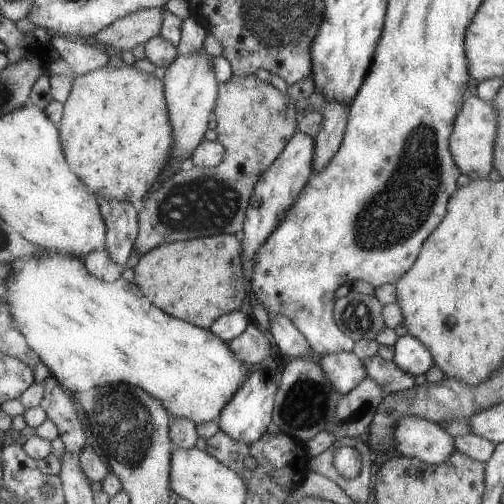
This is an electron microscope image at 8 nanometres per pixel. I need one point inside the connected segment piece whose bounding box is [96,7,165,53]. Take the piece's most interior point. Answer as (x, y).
(137, 28)

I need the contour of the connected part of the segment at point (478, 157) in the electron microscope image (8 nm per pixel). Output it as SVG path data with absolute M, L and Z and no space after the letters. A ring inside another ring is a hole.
M467 96L452 124L448 144L457 168L470 180L485 179L491 172L491 152L494 151L496 128L497 112L491 102L480 100L476 96Z

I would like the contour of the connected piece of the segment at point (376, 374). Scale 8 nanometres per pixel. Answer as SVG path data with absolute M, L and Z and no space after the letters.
M376 354L360 361L364 366L366 377L378 383L385 394L408 389L414 385L414 377L400 371L393 361L383 360Z

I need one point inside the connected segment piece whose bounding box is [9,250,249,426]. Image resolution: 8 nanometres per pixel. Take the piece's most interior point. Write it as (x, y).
(90, 333)

